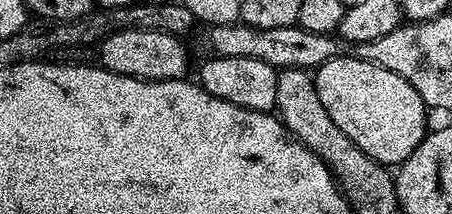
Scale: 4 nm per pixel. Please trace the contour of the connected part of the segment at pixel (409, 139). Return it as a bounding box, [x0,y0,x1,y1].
[314,54,429,163]

